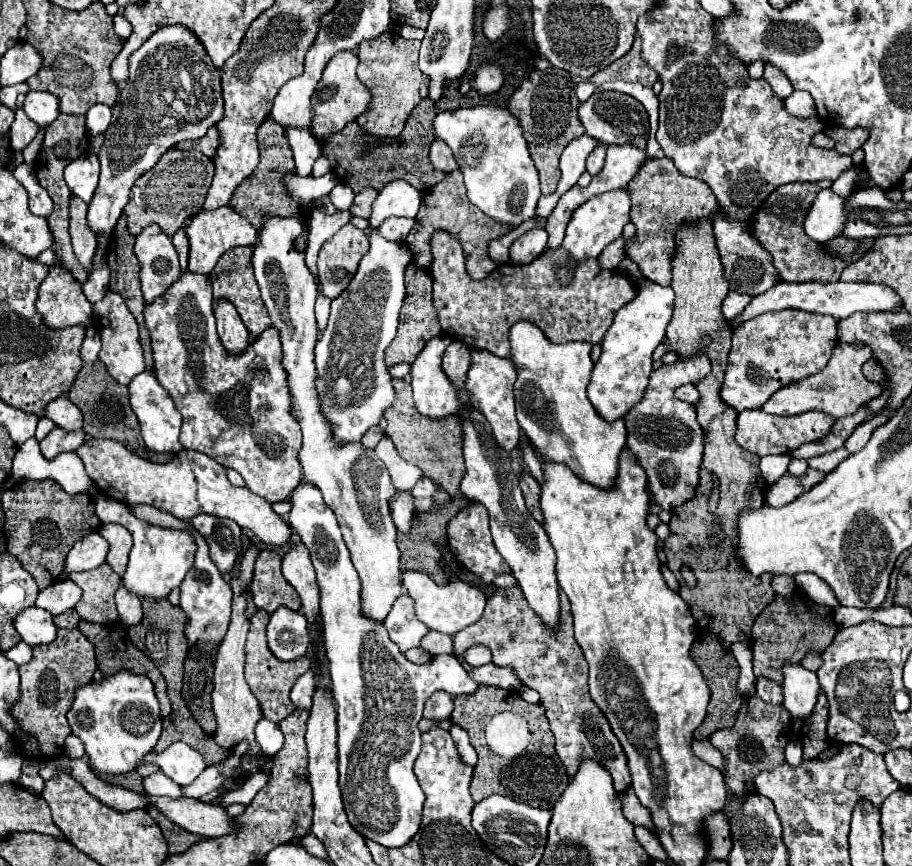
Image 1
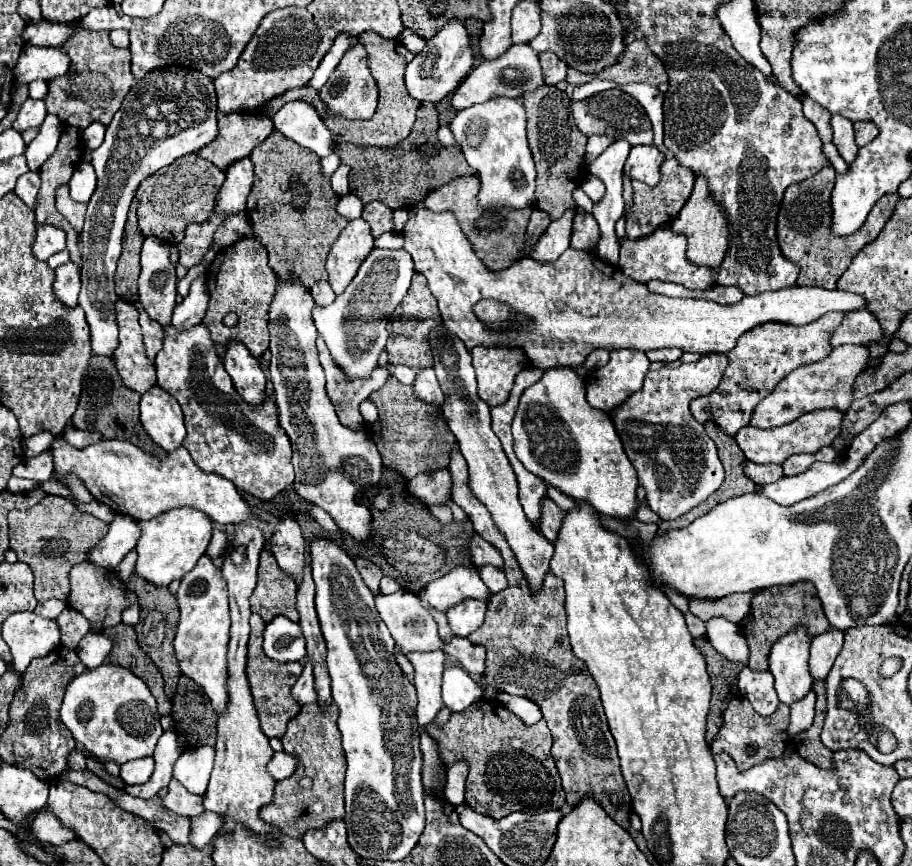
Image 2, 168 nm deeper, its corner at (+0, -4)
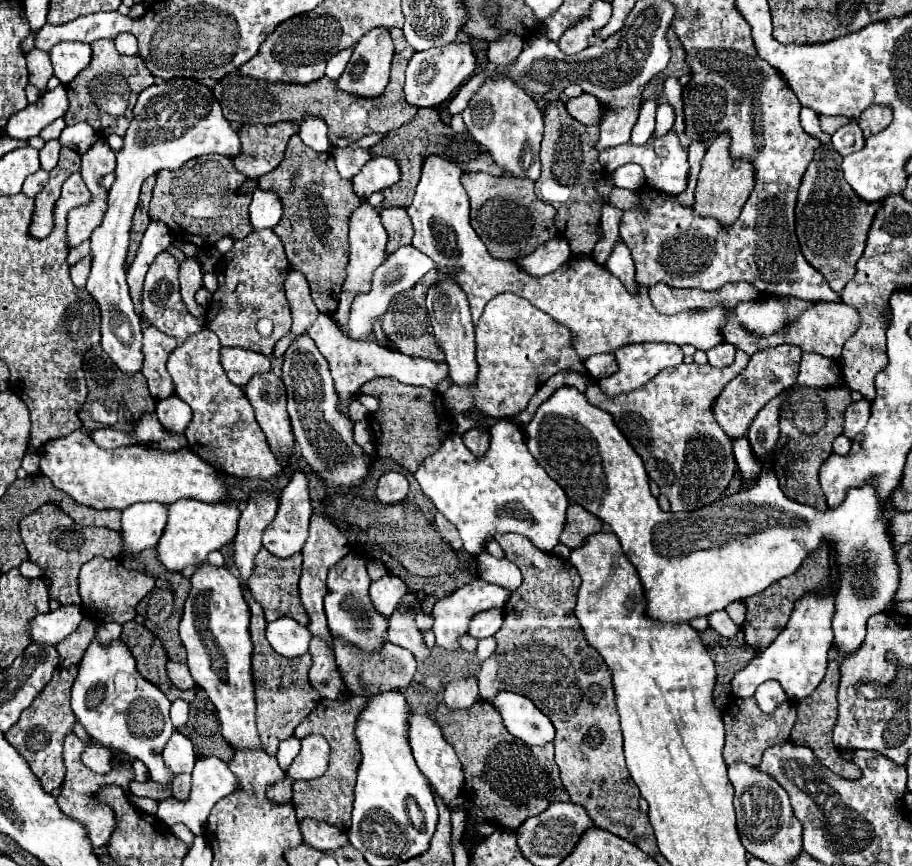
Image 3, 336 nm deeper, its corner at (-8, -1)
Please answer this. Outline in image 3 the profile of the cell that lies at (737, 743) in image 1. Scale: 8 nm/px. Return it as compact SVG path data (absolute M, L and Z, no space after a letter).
M738 698L730 712L722 716L726 728L726 744L724 744L724 760L728 766L744 760L746 764L756 766L762 760L762 752L774 744L790 742L790 730L796 722L796 704L784 702L772 714L764 714L754 698Z

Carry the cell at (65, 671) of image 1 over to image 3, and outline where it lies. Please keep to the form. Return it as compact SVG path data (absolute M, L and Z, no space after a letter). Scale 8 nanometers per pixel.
M58 666L58 670L52 674L52 682L48 682L44 686L40 696L28 706L28 710L22 712L20 720L4 734L6 740L30 764L32 772L40 778L42 788L46 792L52 792L54 788L62 786L62 782L64 782L64 772L66 772L64 760L62 760L64 738L68 734L72 734L72 728L76 724L74 712L70 708L70 688L76 678L76 672L78 672L76 666L68 666L68 668Z

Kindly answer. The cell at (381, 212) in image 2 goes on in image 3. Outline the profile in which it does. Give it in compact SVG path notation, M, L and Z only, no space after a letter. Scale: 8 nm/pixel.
M380 208L380 218L382 218L382 224L388 232L388 246L386 246L386 252L394 252L396 248L400 246L408 246L410 240L412 240L412 222L408 220L408 214L406 210L402 208Z

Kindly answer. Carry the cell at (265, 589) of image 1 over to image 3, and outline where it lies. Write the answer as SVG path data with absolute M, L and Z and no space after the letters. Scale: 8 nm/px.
M262 548L256 554L256 570L254 570L252 578L248 580L248 588L252 592L252 598L262 606L268 622L274 622L282 616L288 616L288 618L294 618L302 626L308 624L306 610L304 610L300 596L298 596L300 574L302 574L302 554L294 554L290 558L278 558L278 556L272 556L266 548Z

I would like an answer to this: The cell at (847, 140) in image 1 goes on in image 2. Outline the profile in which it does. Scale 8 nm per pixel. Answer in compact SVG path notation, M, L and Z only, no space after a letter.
M856 121L854 123L854 137L856 137L858 147L868 145L876 135L878 135L878 127L874 123L870 123L870 121Z

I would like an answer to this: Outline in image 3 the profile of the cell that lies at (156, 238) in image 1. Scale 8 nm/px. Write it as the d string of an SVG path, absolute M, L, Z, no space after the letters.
M160 252L154 262L148 268L146 280L144 280L144 296L142 296L142 312L146 314L146 318L164 334L174 336L176 340L184 342L190 334L196 334L204 328L204 320L194 318L182 298L180 298L180 286L178 286L178 262L170 252Z

